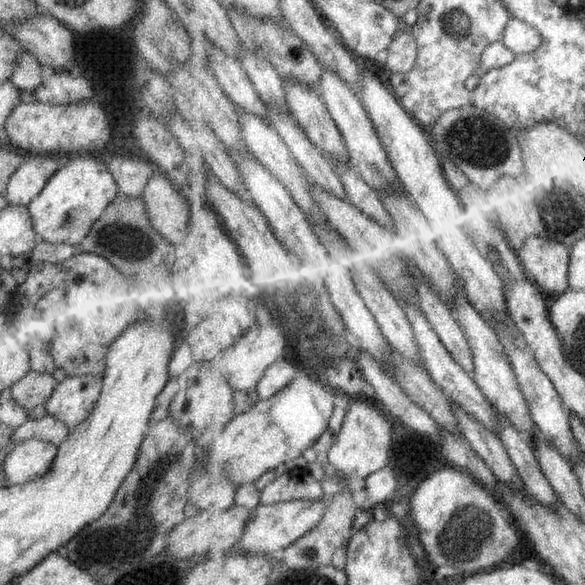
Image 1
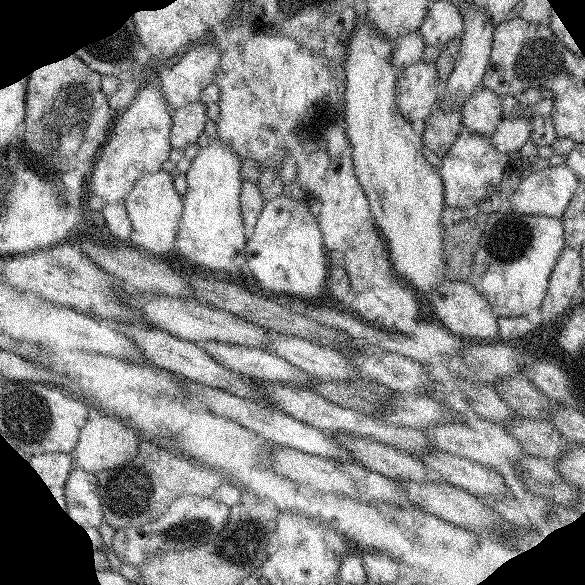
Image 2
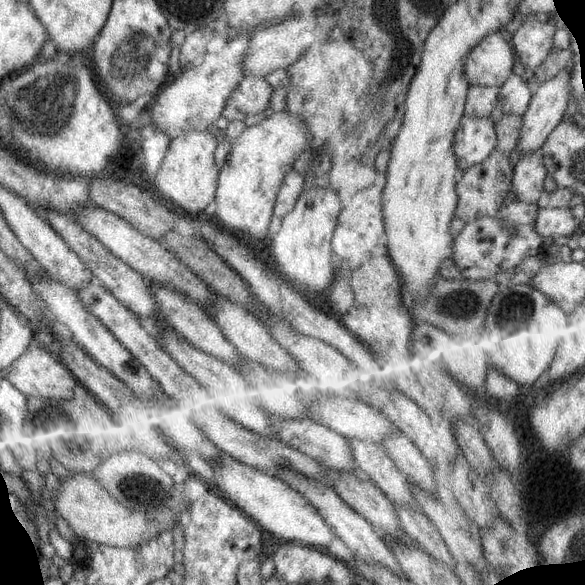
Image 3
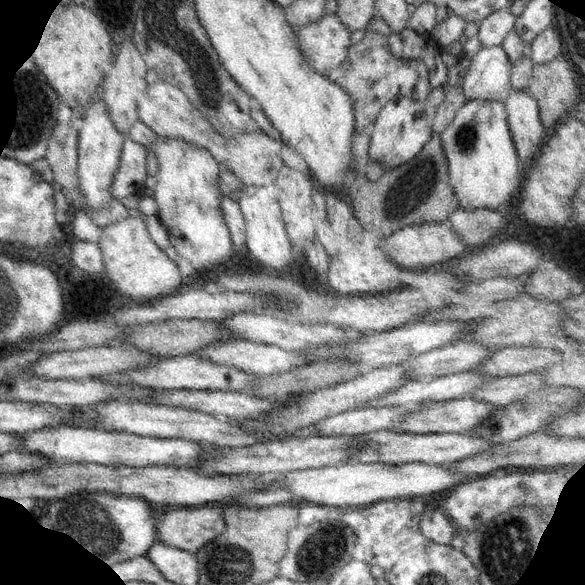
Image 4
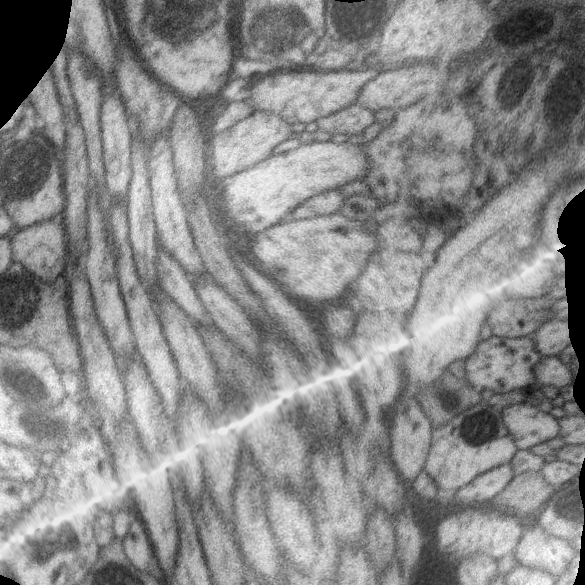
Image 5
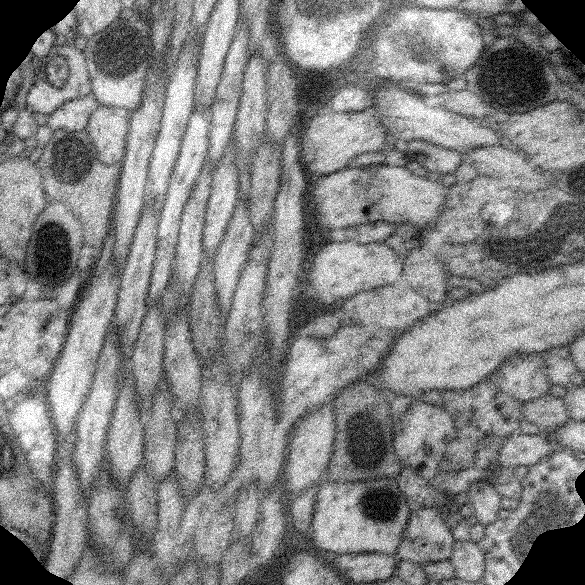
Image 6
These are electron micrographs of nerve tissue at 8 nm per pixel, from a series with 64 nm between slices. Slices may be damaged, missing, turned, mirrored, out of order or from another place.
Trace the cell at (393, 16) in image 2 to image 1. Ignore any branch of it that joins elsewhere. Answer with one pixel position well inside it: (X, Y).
(28, 461)

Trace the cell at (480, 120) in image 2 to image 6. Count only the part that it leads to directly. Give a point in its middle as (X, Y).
(523, 450)

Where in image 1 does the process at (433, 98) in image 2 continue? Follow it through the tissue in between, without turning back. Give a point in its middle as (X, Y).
(74, 398)

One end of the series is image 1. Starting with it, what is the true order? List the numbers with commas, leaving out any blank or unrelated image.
1, 4, 6, 3, 5, 2

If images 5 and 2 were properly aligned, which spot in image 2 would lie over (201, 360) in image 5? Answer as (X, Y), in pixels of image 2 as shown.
(305, 400)

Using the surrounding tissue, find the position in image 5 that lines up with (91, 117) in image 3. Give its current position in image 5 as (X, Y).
(217, 49)

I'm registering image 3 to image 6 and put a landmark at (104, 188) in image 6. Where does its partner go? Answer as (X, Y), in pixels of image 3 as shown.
(95, 418)

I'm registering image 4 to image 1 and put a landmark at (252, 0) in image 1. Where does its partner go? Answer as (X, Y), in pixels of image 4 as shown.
(564, 417)

